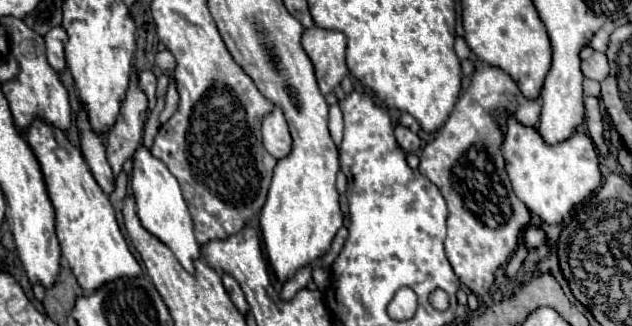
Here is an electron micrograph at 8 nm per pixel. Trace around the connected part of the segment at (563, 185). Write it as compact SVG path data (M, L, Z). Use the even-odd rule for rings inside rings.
M516 115L508 117L506 127L508 129L500 149L506 161L512 189L516 191L518 199L542 221L550 225L560 223L576 203L584 201L600 185L602 175L598 169L598 153L590 135L574 131L566 141L548 145L536 127L520 123Z

